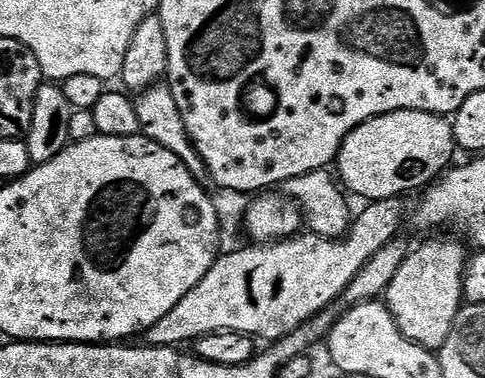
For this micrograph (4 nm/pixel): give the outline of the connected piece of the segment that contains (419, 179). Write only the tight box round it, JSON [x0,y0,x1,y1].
[335,111,454,201]

